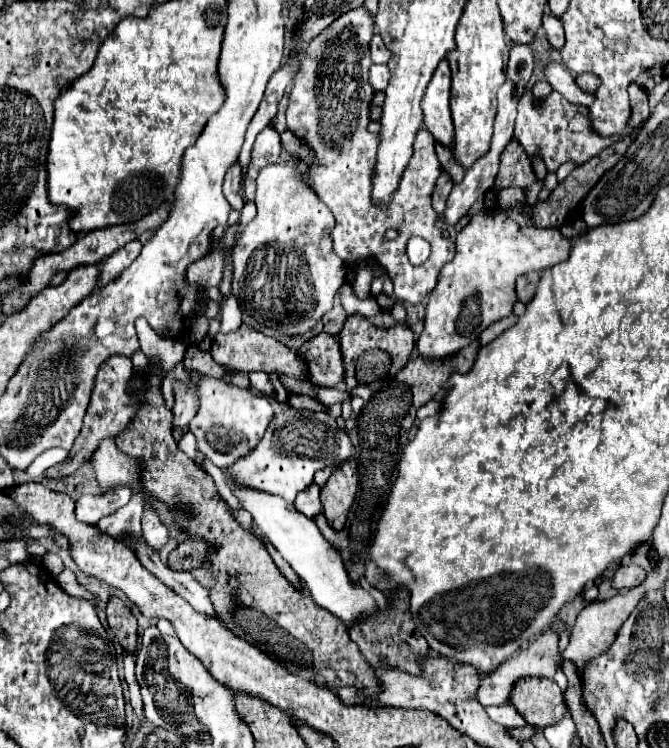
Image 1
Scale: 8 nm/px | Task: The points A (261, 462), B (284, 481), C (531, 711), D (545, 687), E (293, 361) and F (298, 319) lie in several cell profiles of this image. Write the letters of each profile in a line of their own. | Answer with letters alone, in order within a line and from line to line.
A B
C D
E
F

